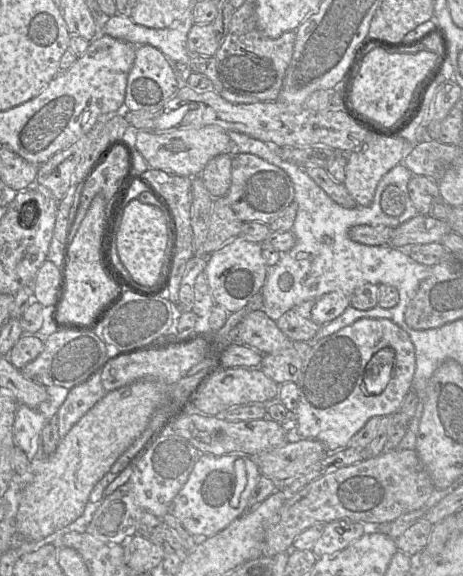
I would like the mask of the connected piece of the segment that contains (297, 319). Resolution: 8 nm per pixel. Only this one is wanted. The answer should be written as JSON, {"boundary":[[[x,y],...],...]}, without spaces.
{"boundary":[[[316,300],[305,301],[283,313],[276,320],[278,328],[292,341],[313,341],[323,325],[318,325],[312,318],[312,308]]]}

